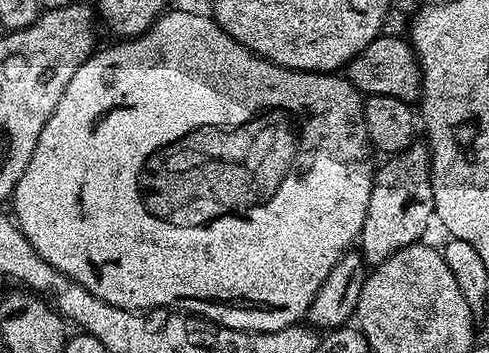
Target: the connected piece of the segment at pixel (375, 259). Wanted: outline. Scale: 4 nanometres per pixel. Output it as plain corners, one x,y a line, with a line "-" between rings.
414,140
405,150
385,157
383,161
381,166
375,167
372,175
370,204
366,204
366,220
362,224
358,239
358,249
363,254
365,263
372,268
394,256
394,252
417,245
423,239
420,237
428,230
428,221
433,221
436,212
432,187
432,154
423,141

